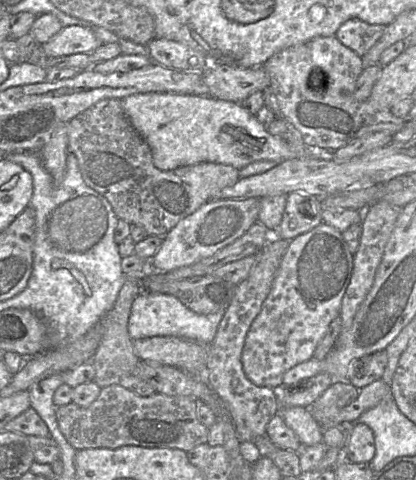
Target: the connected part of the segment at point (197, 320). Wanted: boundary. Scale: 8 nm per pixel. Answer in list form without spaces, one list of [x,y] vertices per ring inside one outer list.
[[[142,290],[132,303],[127,330],[133,340],[153,336],[174,336],[209,346],[224,314],[225,310],[207,315],[198,314],[171,294]]]

